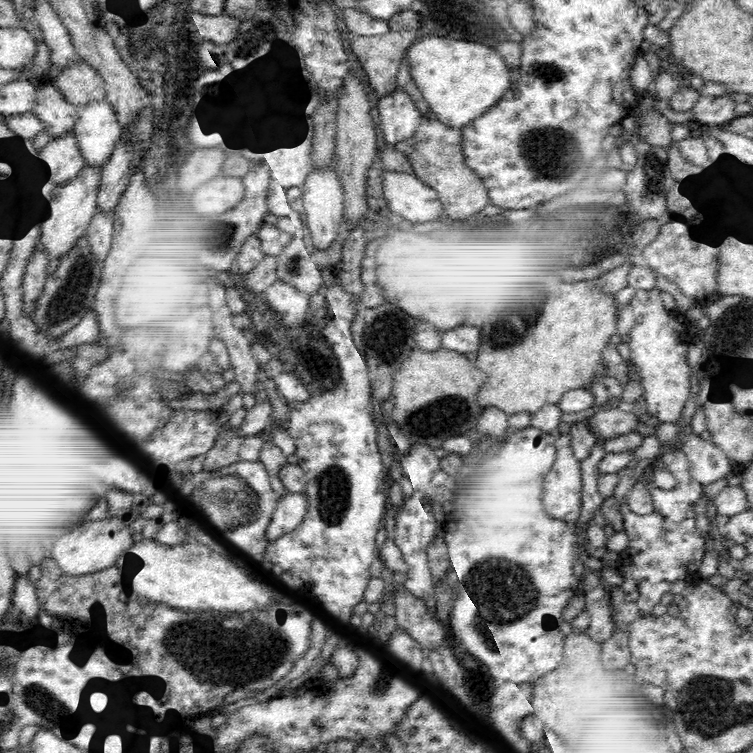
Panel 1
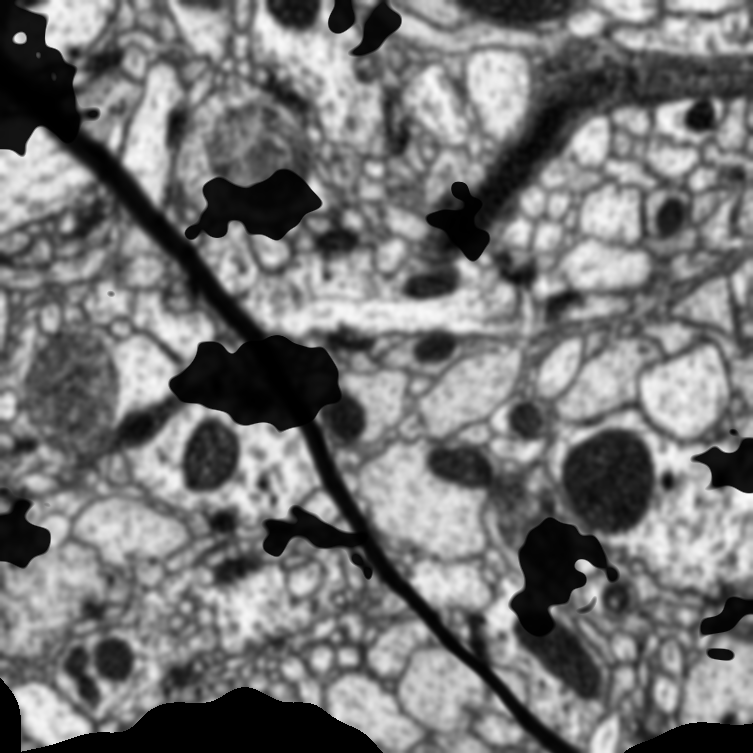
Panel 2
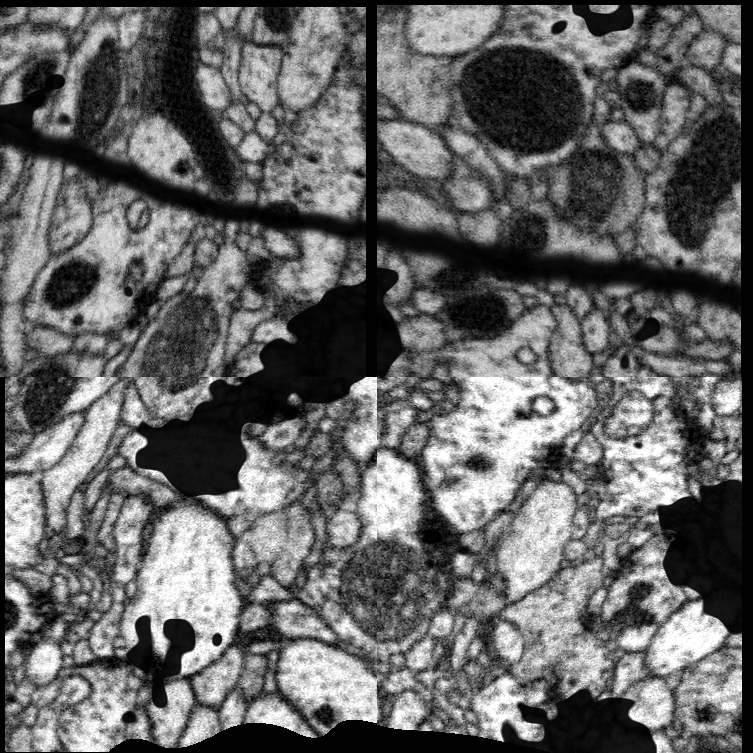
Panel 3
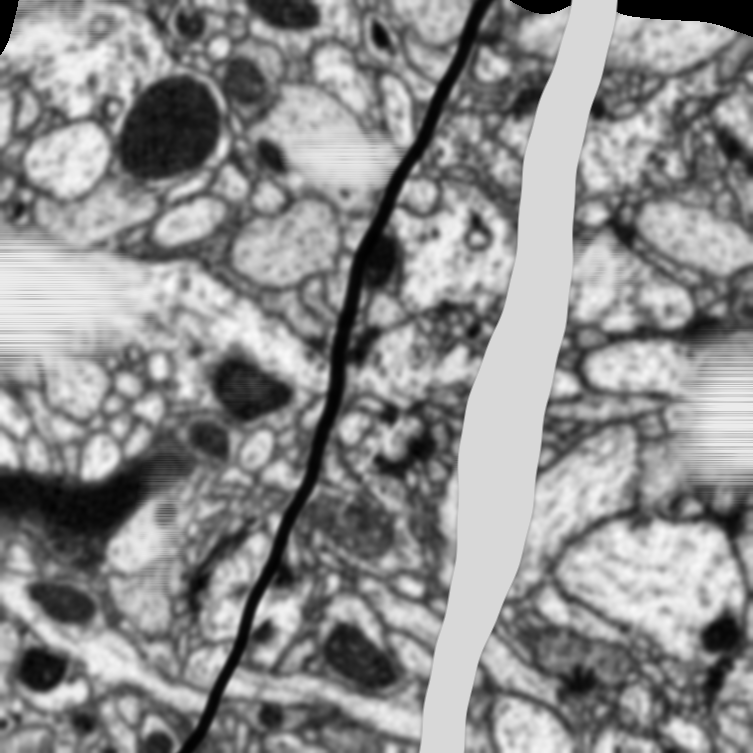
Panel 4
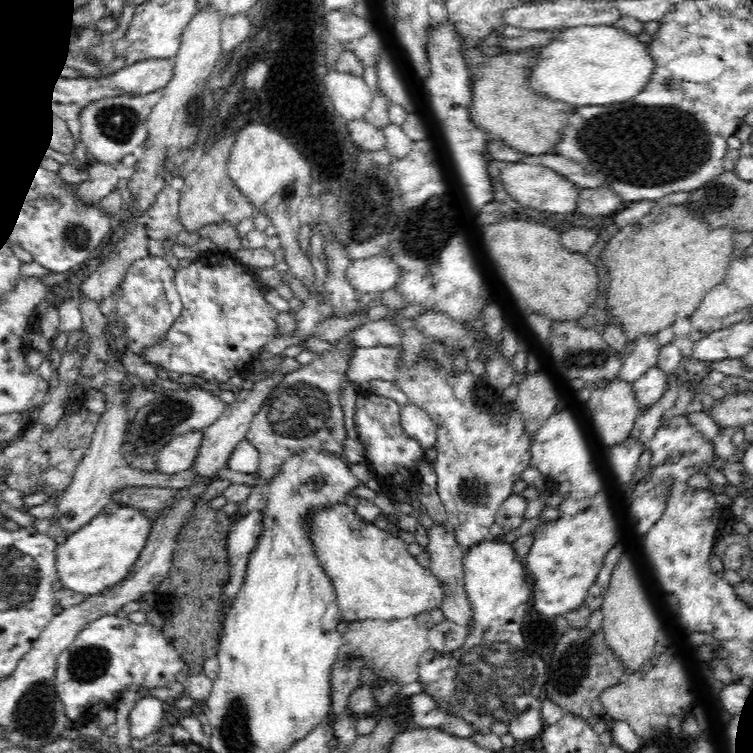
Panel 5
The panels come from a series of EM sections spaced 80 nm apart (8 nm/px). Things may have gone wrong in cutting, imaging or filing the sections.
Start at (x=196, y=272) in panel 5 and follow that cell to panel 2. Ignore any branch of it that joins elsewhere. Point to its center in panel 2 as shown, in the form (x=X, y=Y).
(x=300, y=33)

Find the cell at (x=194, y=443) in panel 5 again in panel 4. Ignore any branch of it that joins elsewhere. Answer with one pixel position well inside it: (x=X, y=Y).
(x=420, y=662)

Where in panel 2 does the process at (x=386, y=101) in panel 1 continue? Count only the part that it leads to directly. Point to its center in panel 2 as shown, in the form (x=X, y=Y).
(x=673, y=337)

